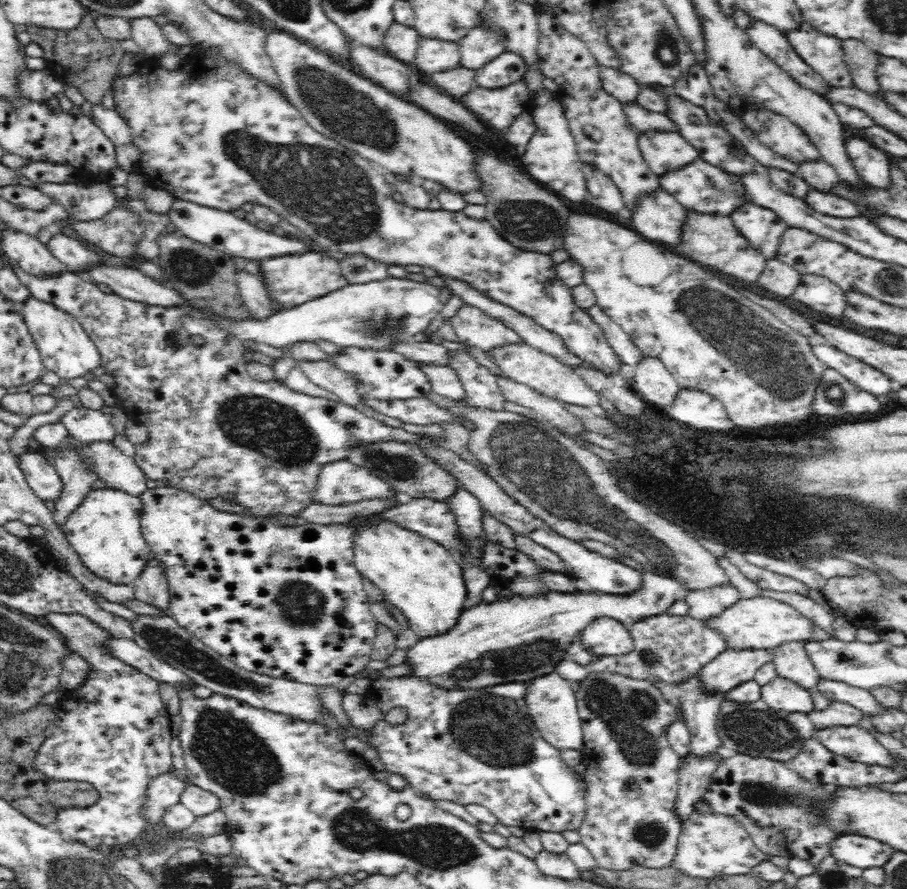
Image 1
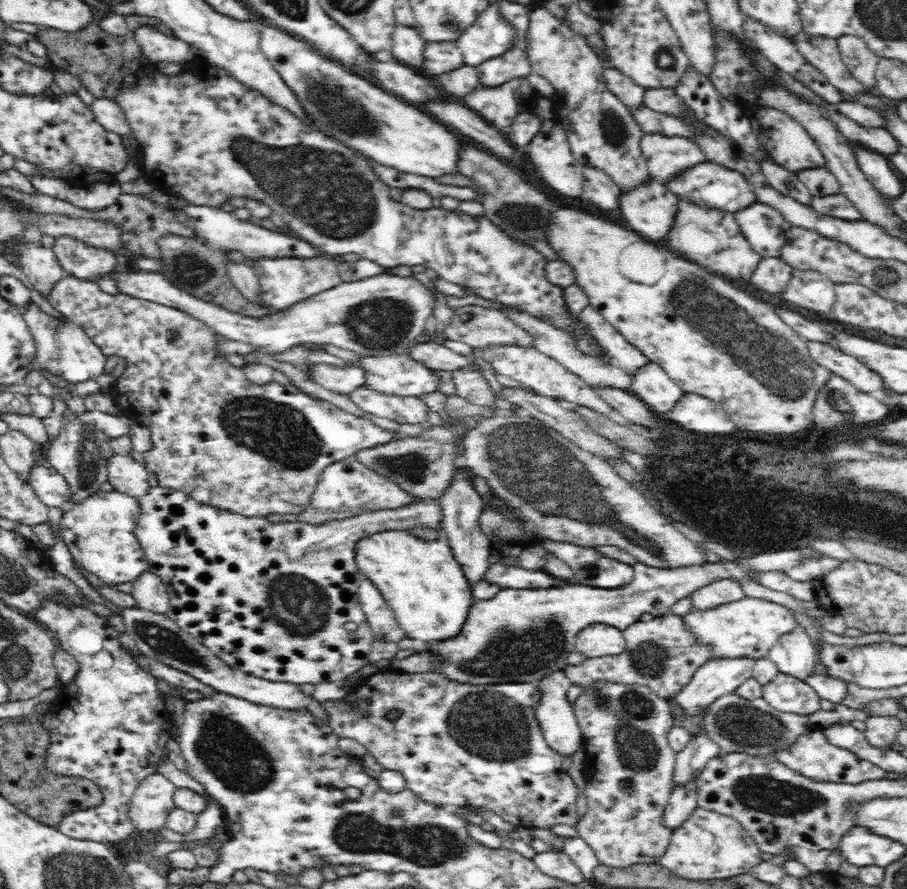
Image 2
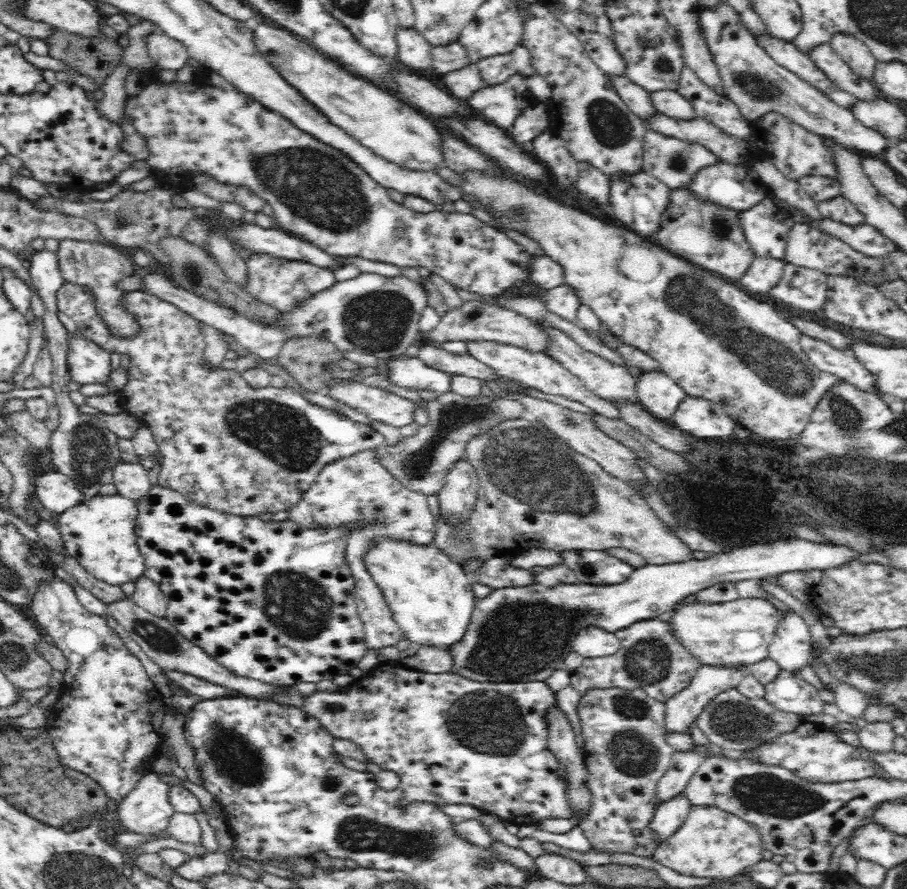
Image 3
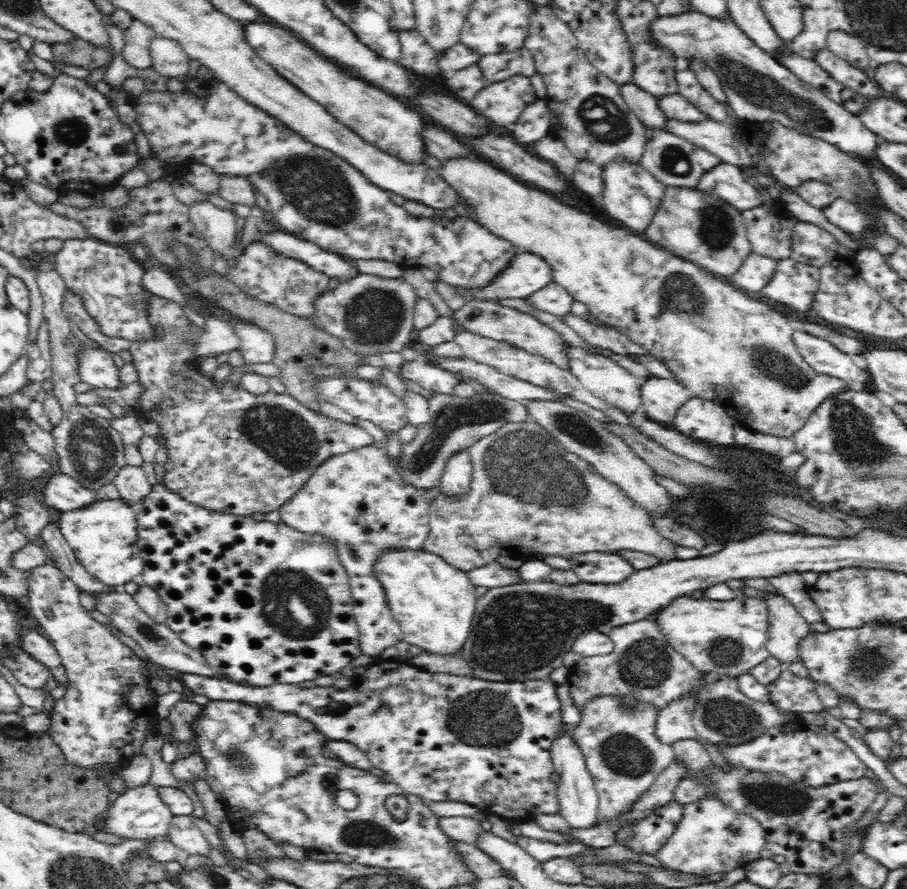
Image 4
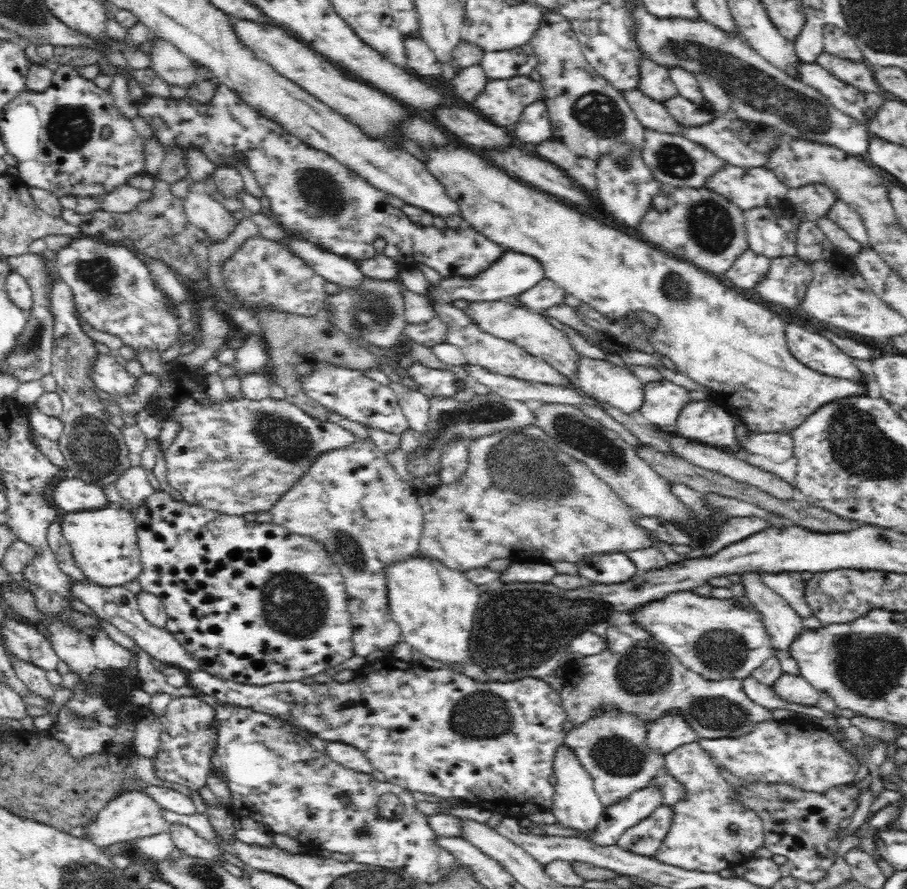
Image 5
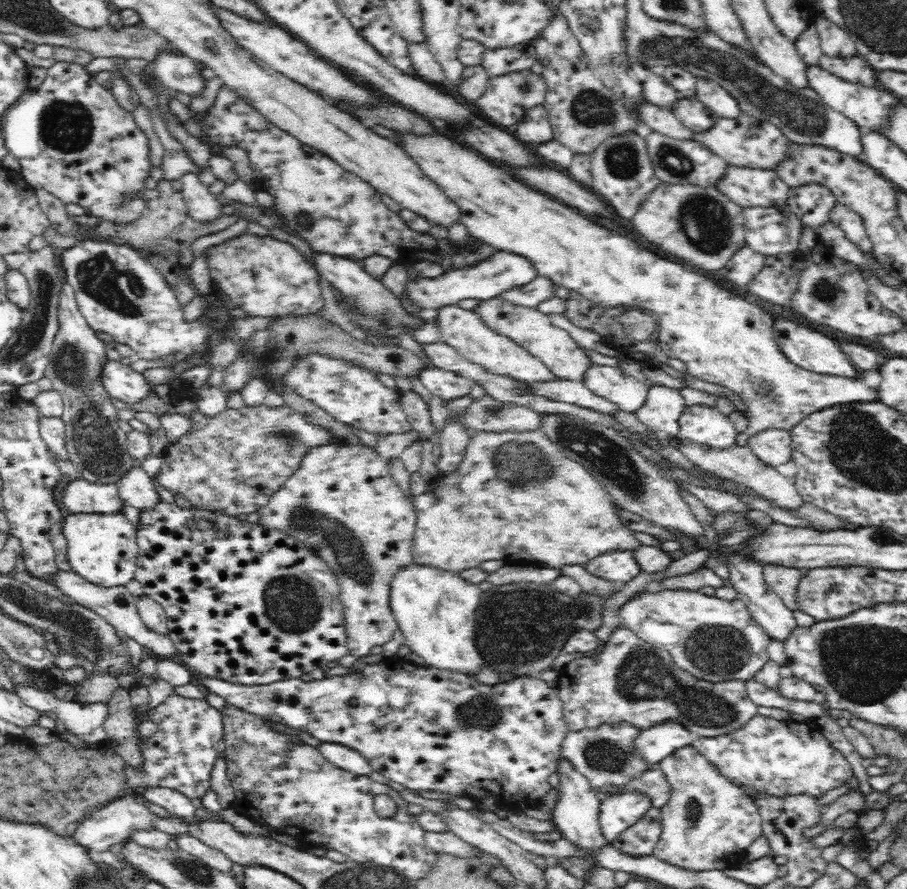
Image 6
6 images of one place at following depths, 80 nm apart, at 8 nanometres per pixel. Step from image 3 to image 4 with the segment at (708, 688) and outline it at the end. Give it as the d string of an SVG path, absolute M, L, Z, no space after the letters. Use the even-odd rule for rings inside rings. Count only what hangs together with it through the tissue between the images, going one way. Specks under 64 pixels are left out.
M689 697L674 700L657 711L654 736L660 744L673 746L682 740L697 740L698 735L691 721L695 704Z

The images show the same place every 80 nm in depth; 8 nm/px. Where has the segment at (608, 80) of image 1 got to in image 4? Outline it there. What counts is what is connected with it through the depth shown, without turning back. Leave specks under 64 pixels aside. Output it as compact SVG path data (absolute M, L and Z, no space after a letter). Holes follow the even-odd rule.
M634 83L621 86L621 95L631 112L638 117L647 128L668 131L669 119L662 111L658 98L643 91Z

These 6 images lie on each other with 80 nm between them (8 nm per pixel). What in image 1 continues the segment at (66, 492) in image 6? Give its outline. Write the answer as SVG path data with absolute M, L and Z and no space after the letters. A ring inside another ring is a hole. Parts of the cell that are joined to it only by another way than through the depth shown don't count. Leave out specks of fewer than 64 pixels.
M35 452L23 455L18 463L34 494L44 502L56 503L64 490L64 481L56 469Z

